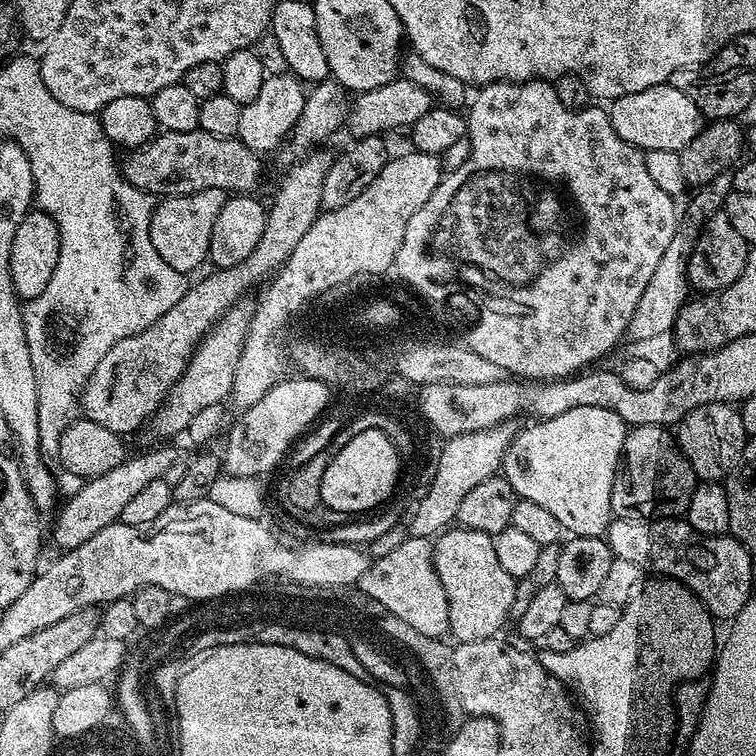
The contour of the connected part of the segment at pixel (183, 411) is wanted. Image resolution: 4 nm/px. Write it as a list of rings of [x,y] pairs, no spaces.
[[[248,302],[235,304],[227,316],[204,337],[190,358],[182,378],[178,378],[162,407],[153,414],[150,429],[152,428],[154,435],[179,437],[204,407],[224,404],[231,397],[234,374],[238,370],[238,362],[242,358],[246,334],[252,321],[252,309],[253,305]]]

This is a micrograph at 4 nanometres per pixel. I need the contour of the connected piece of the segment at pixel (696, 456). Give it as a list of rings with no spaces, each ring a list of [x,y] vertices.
[[[706,403],[683,417],[676,428],[680,451],[691,463],[697,479],[721,481],[739,463],[747,443],[747,432],[737,407],[724,403]]]

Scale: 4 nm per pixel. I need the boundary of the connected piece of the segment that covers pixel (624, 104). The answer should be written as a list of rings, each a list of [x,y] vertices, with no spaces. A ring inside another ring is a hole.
[[[672,83],[650,86],[634,94],[619,96],[607,105],[606,111],[618,138],[630,142],[634,147],[649,152],[650,150],[670,150],[680,153],[700,131],[706,127],[706,118]]]

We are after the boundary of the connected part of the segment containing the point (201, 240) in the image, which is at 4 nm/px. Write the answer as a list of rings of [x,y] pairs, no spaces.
[[[217,188],[202,190],[189,196],[165,196],[153,207],[150,222],[150,242],[154,242],[154,250],[158,250],[158,258],[166,262],[166,266],[174,266],[174,270],[185,274],[208,260],[210,234],[214,234],[214,218],[218,218],[218,210],[222,210],[226,194]]]

